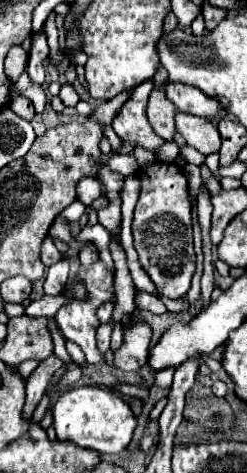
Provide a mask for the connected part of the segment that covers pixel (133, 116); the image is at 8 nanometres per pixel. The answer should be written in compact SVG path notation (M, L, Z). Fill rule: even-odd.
M145 81L137 89L133 89L131 97L119 109L119 113L117 113L117 117L113 119L111 125L121 139L133 141L139 147L155 151L165 141L161 141L161 137L157 137L157 133L153 133L153 129L147 121L145 109L147 109L151 89L153 89L153 81Z

